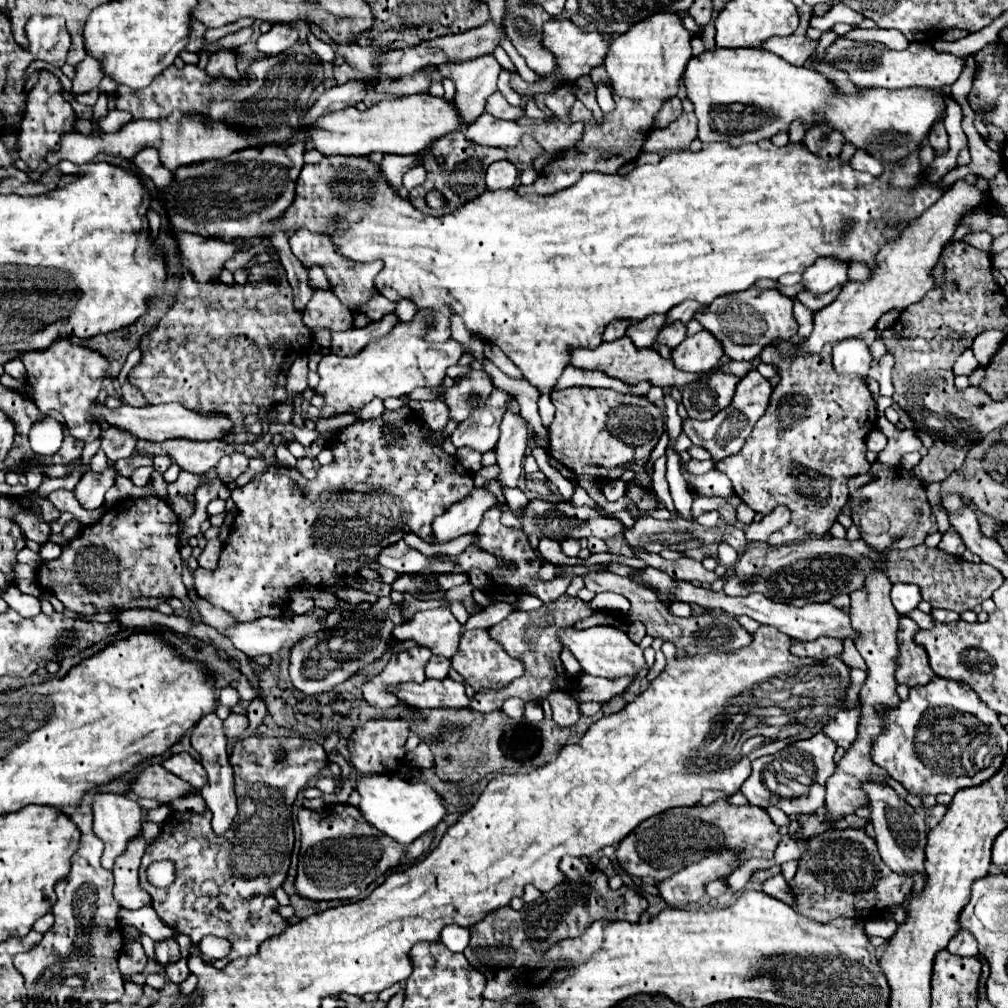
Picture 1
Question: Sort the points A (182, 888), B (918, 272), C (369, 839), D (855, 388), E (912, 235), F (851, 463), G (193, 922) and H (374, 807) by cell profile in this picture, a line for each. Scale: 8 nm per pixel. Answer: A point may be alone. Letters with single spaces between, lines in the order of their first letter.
A G
B E
C
D F
H

